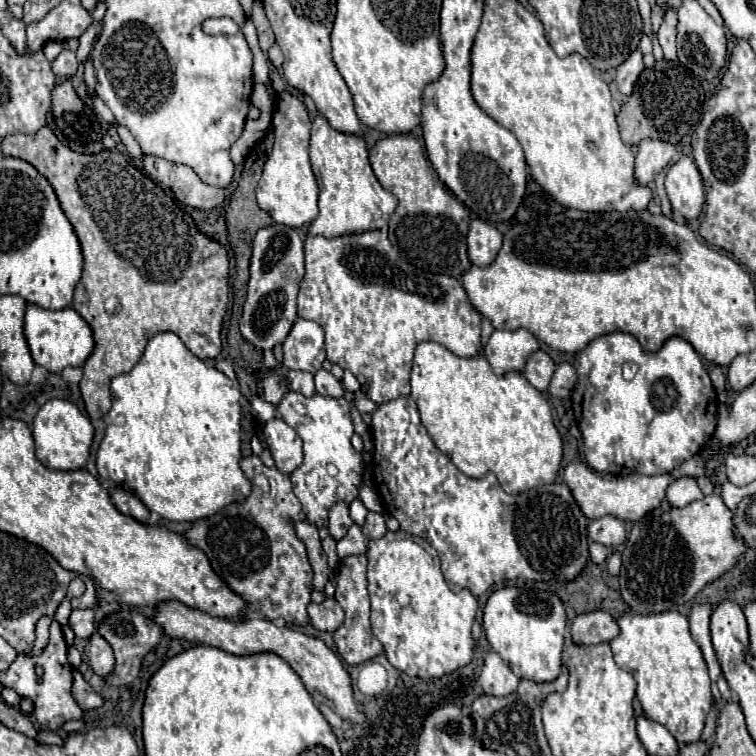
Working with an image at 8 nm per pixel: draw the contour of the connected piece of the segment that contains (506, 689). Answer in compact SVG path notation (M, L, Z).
M491 652L485 658L485 666L481 670L479 682L481 682L481 688L483 688L485 694L507 696L507 694L517 690L519 678L509 670L509 666L501 660L499 654Z

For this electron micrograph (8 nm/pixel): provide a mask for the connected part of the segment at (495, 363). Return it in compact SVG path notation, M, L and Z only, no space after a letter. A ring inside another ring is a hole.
M495 330L483 348L485 358L497 376L523 372L527 358L537 350L539 342L529 330Z

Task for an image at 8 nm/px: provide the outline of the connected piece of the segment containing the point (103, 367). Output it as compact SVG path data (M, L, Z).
M43 126L39 132L35 134L13 134L13 136L7 136L3 140L3 156L15 156L15 158L21 158L21 160L27 160L31 162L33 166L37 166L37 170L41 174L45 174L49 178L49 182L53 184L53 188L57 190L57 198L61 202L61 208L65 210L65 214L69 216L75 232L77 232L77 238L81 242L81 248L83 248L83 258L85 258L85 268L83 268L83 276L75 288L75 298L73 298L73 308L85 318L85 322L91 326L93 330L93 338L95 338L95 350L93 354L87 358L87 362L83 364L83 378L81 378L81 394L83 394L83 400L85 400L85 408L89 412L91 418L103 418L109 410L111 410L111 378L119 376L119 374L125 374L129 372L137 362L139 358L143 356L145 352L145 346L149 342L149 338L153 338L159 330L161 332L175 332L183 344L201 360L213 360L221 354L221 324L223 324L223 316L225 316L225 310L227 310L227 302L229 302L229 256L227 256L227 250L223 244L219 244L215 238L211 236L205 236L203 232L197 230L193 218L173 200L169 198L167 202L167 194L163 192L163 188L159 184L155 184L153 180L149 180L141 170L137 170L131 162L125 160L123 154L119 154L117 150L103 150L99 154L79 154L79 152L73 152L69 150L67 146L63 146L57 136L53 134L53 130L49 126Z

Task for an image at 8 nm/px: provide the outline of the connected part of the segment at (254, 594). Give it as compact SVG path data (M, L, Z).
M259 456L243 458L241 468L253 484L251 496L241 504L229 504L215 516L193 522L185 538L207 554L213 570L233 592L243 596L251 612L259 612L269 620L285 618L287 624L307 626L313 570L305 546L295 534L295 522L305 520L301 502L293 494L289 476L277 468L267 468Z

